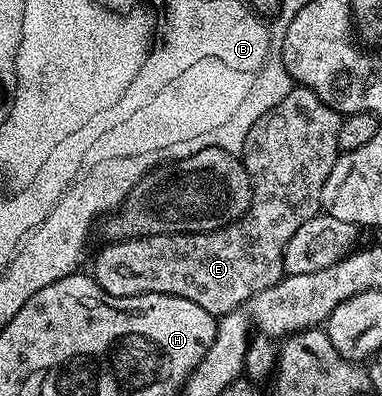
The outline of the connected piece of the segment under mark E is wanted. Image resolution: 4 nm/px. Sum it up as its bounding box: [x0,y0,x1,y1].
[90,88,341,319]

